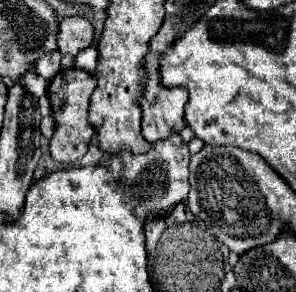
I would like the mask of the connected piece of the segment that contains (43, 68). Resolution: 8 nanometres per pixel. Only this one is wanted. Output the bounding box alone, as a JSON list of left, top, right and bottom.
[31,52,61,80]

